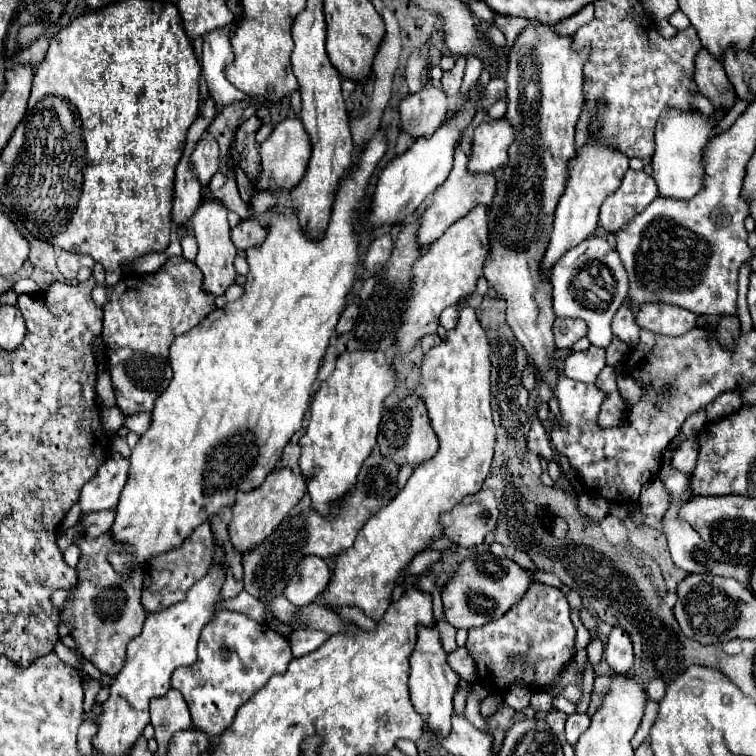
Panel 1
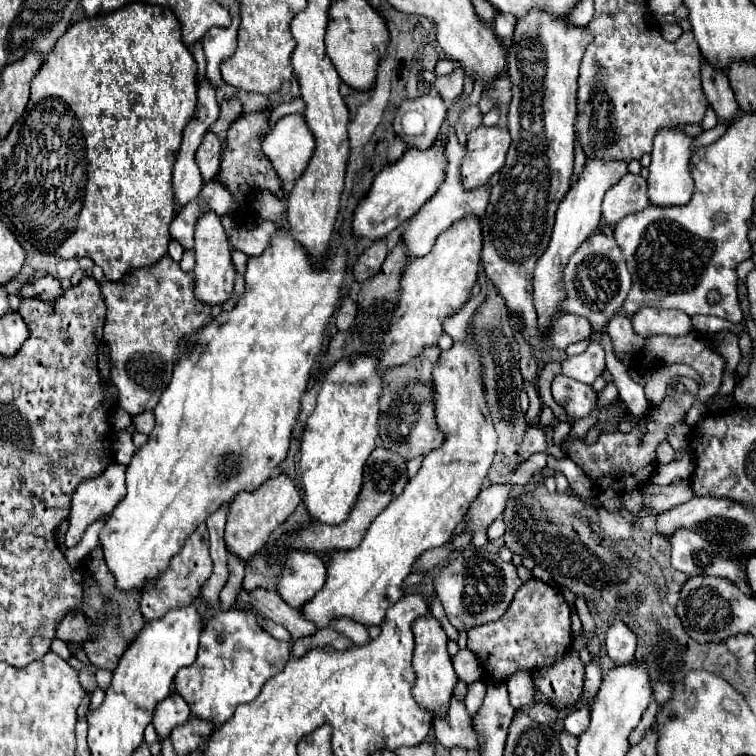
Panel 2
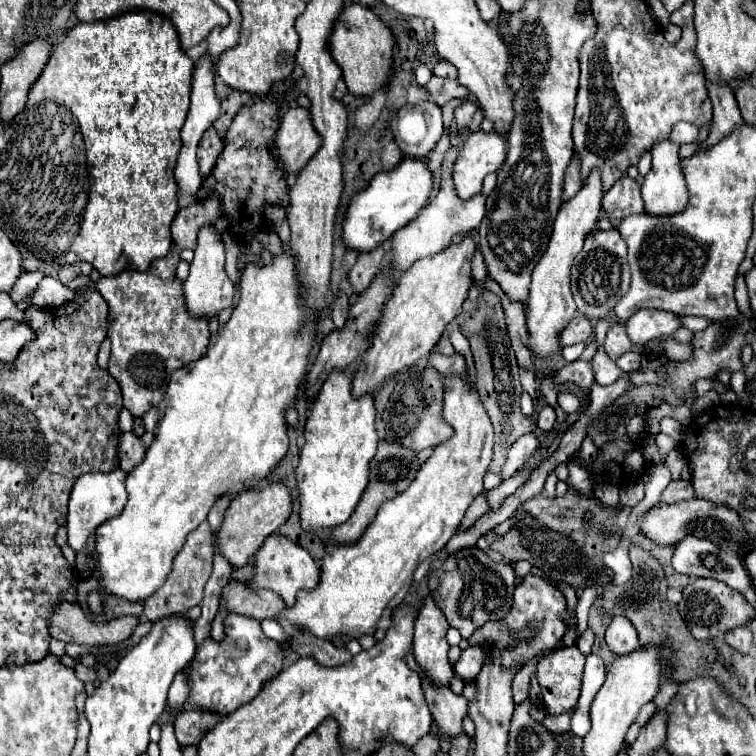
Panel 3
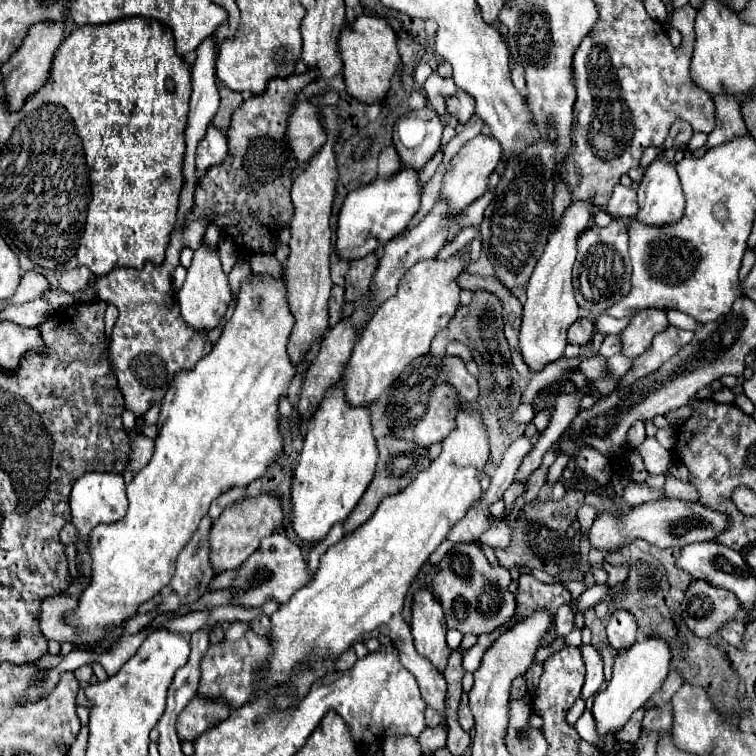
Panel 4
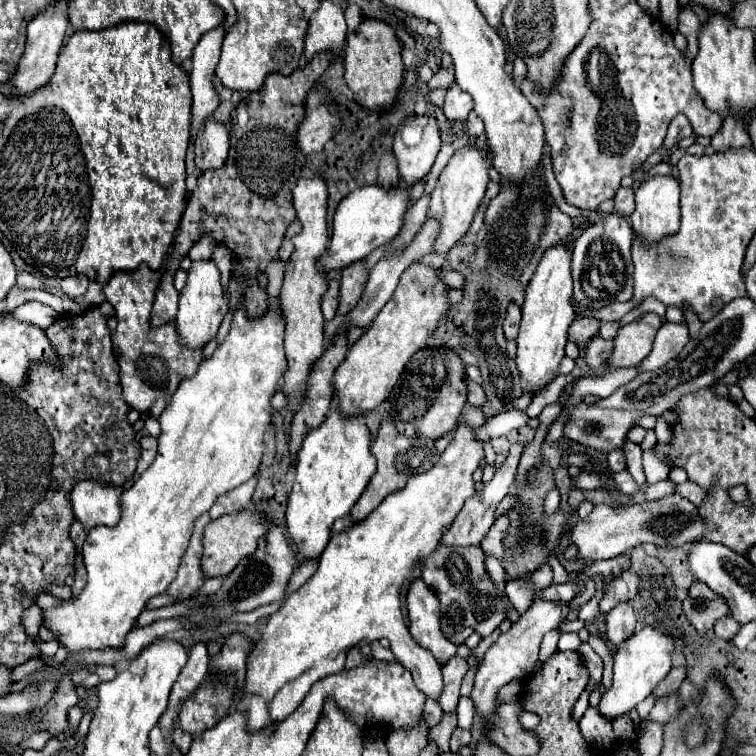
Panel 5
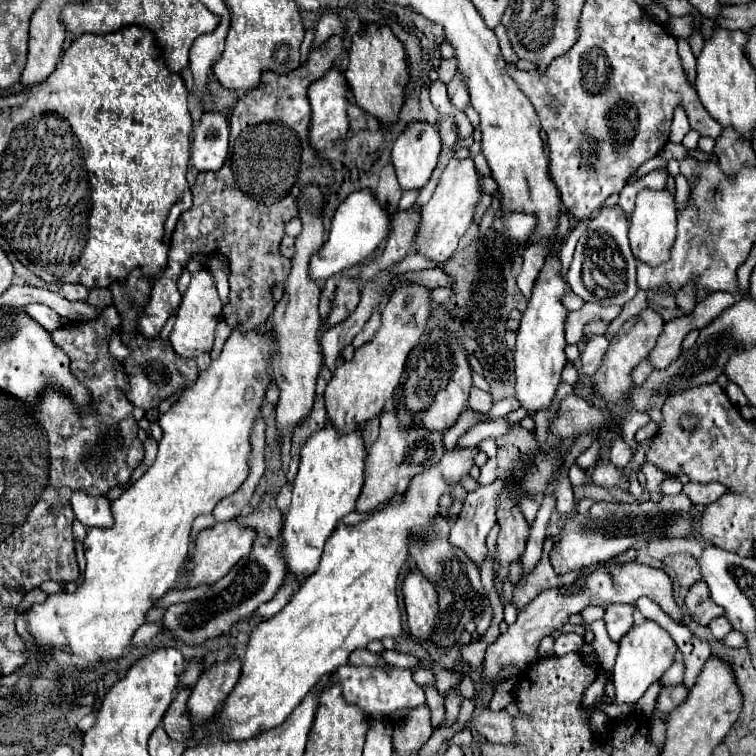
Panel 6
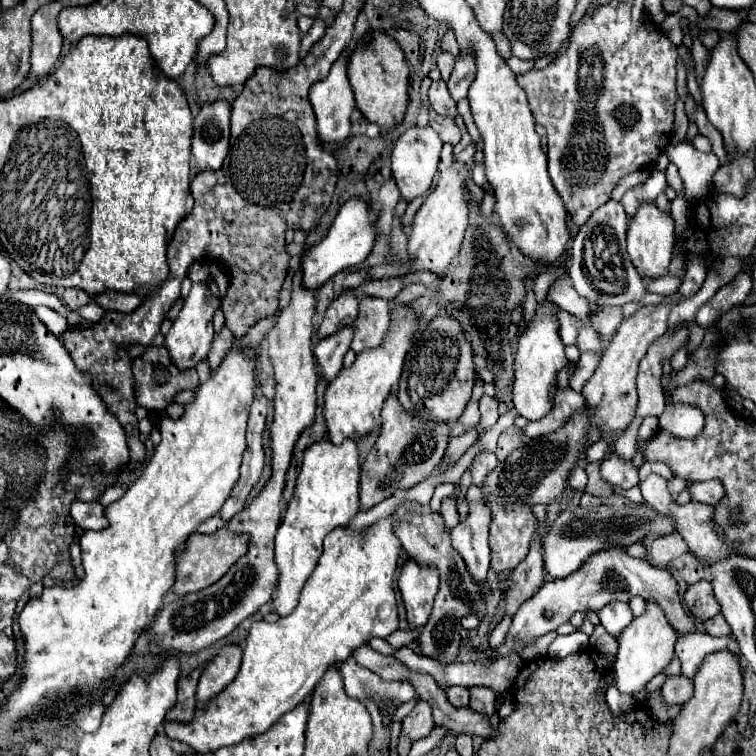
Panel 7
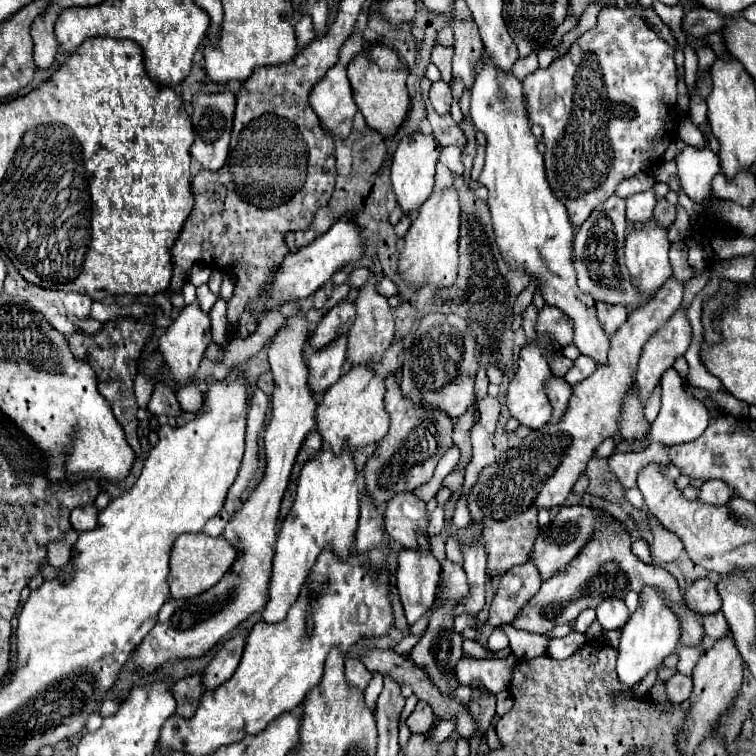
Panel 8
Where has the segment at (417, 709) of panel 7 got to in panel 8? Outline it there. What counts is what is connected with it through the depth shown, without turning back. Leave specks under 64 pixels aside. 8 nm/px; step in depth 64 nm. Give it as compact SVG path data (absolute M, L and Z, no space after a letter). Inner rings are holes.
M420 700L420 702L416 704L414 712L412 712L412 714L408 716L408 720L406 720L410 732L420 732L420 734L428 732L428 728L432 726L432 722L434 722L434 712L432 712L430 704L426 704L424 700Z

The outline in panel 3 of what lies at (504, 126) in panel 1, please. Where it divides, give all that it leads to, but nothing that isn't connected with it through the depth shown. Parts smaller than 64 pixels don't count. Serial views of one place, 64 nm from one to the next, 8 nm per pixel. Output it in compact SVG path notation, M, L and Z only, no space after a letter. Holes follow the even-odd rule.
M474 132L458 152L452 180L456 194L462 200L476 196L482 190L486 174L496 172L506 158L506 138L496 132Z

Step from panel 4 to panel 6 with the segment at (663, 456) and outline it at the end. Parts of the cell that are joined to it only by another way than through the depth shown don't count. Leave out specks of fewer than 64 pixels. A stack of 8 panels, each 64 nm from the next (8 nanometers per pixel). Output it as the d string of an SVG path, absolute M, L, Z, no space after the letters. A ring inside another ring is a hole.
M646 461L642 466L642 470L646 477L646 492L648 492L648 498L650 498L650 500L662 500L664 494L660 492L660 484L662 484L662 480L666 478L666 473Z

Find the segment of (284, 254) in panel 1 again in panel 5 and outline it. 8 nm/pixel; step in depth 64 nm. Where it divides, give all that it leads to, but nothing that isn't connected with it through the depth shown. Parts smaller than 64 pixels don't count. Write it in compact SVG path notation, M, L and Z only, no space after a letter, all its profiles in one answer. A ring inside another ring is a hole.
M276 300L260 320L250 320L240 306L234 312L232 328L226 340L216 348L212 358L204 360L198 372L184 380L172 394L168 408L160 414L158 422L162 434L158 438L158 454L152 466L122 492L120 508L124 508L114 528L96 526L88 532L82 546L88 582L84 590L70 600L64 600L50 610L42 610L42 624L54 632L60 646L70 654L84 650L122 648L126 634L138 626L138 616L152 596L164 594L176 578L180 560L188 548L194 520L208 512L220 494L238 488L250 480L262 462L264 440L272 430L270 426L270 398L276 392L278 380L286 374L284 360L284 320L276 310Z

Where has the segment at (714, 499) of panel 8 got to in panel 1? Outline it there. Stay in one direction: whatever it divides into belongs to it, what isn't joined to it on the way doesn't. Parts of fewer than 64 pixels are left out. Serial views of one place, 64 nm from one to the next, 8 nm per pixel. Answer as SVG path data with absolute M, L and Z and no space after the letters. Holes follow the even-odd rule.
M650 480L644 484L640 492L640 512L646 516L656 516L662 518L668 510L668 494L664 492L664 484L660 480Z

